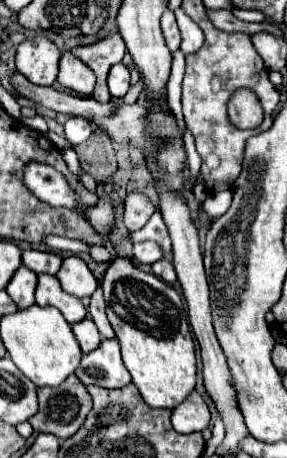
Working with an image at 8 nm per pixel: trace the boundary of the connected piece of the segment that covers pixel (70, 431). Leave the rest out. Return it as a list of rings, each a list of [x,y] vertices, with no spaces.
[[[75,374],[69,376],[57,388],[39,388],[37,394],[39,394],[39,412],[29,420],[35,432],[49,432],[65,440],[79,430],[79,426],[85,422],[87,414],[91,412],[91,396],[87,392],[87,386],[81,384],[81,380],[77,380]]]

